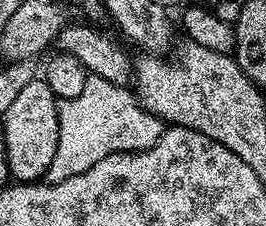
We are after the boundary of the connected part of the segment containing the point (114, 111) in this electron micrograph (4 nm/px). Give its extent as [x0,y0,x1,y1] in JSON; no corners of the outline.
[46,85,157,183]

